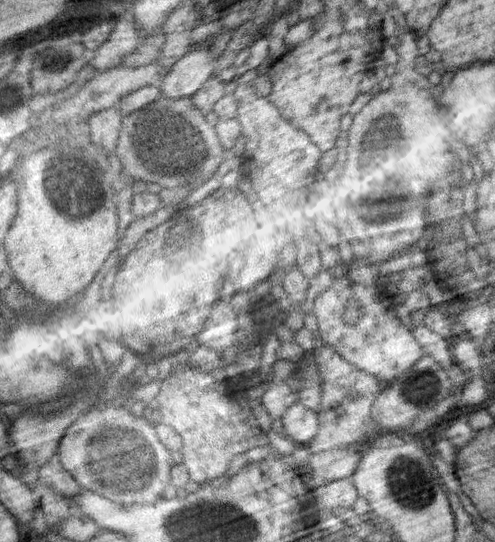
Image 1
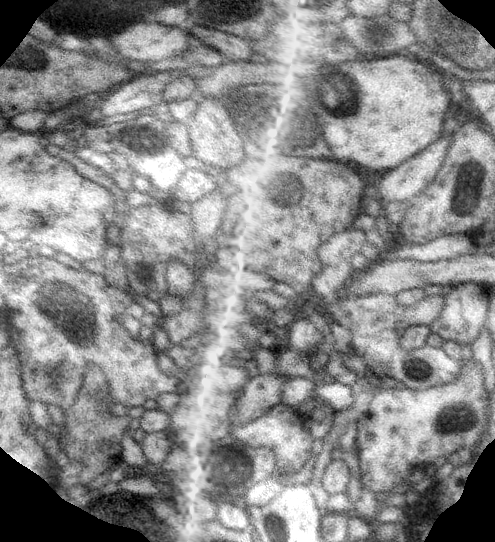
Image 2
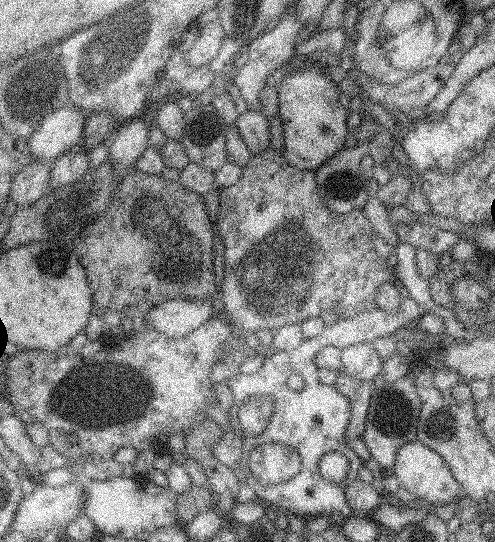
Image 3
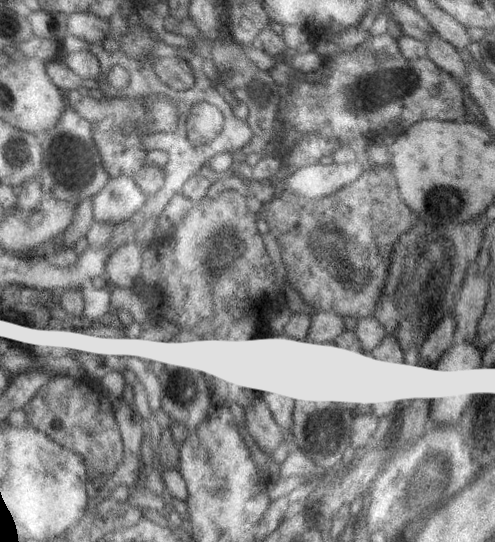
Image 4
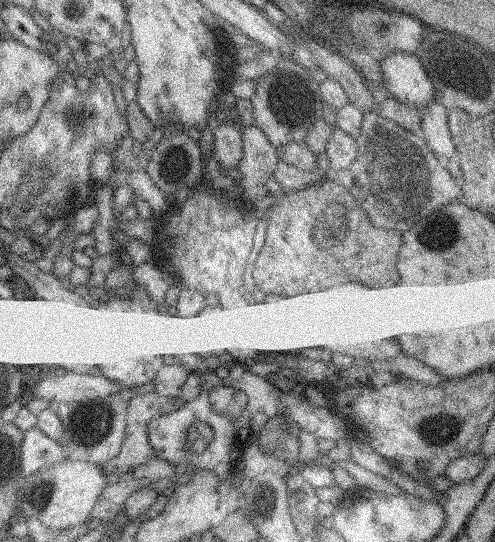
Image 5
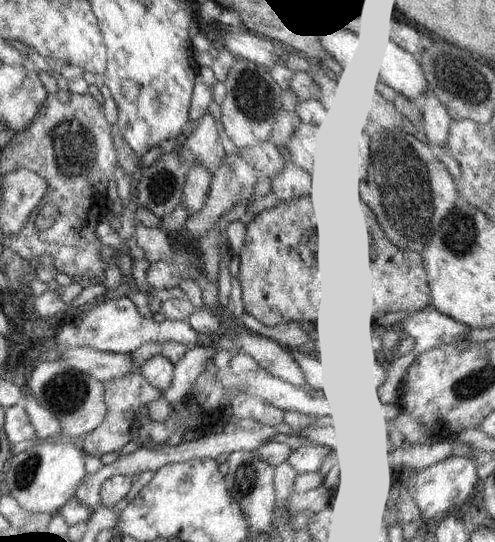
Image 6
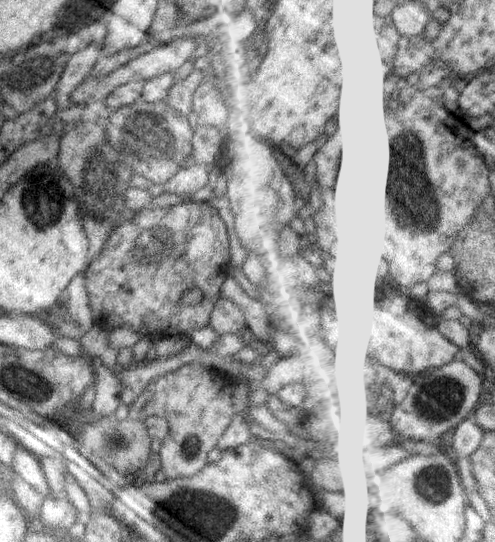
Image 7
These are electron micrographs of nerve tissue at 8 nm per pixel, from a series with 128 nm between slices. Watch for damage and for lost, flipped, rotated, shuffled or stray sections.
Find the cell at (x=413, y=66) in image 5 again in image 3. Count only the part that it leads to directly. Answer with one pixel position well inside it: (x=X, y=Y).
(x=63, y=131)

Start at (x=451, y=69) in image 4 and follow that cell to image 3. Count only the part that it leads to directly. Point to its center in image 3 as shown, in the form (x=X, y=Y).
(x=10, y=428)

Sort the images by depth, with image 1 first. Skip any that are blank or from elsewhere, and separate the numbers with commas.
1, 7, 2, 6, 5, 4, 3

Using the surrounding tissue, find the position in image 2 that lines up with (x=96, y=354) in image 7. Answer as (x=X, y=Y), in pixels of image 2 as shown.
(x=396, y=226)

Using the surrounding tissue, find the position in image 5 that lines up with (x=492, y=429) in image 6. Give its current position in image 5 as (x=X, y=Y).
(x=471, y=474)

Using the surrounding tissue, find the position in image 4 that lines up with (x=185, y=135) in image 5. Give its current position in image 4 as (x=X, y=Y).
(x=211, y=418)

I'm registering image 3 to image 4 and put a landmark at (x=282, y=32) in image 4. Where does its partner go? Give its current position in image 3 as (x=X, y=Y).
(x=159, y=480)

